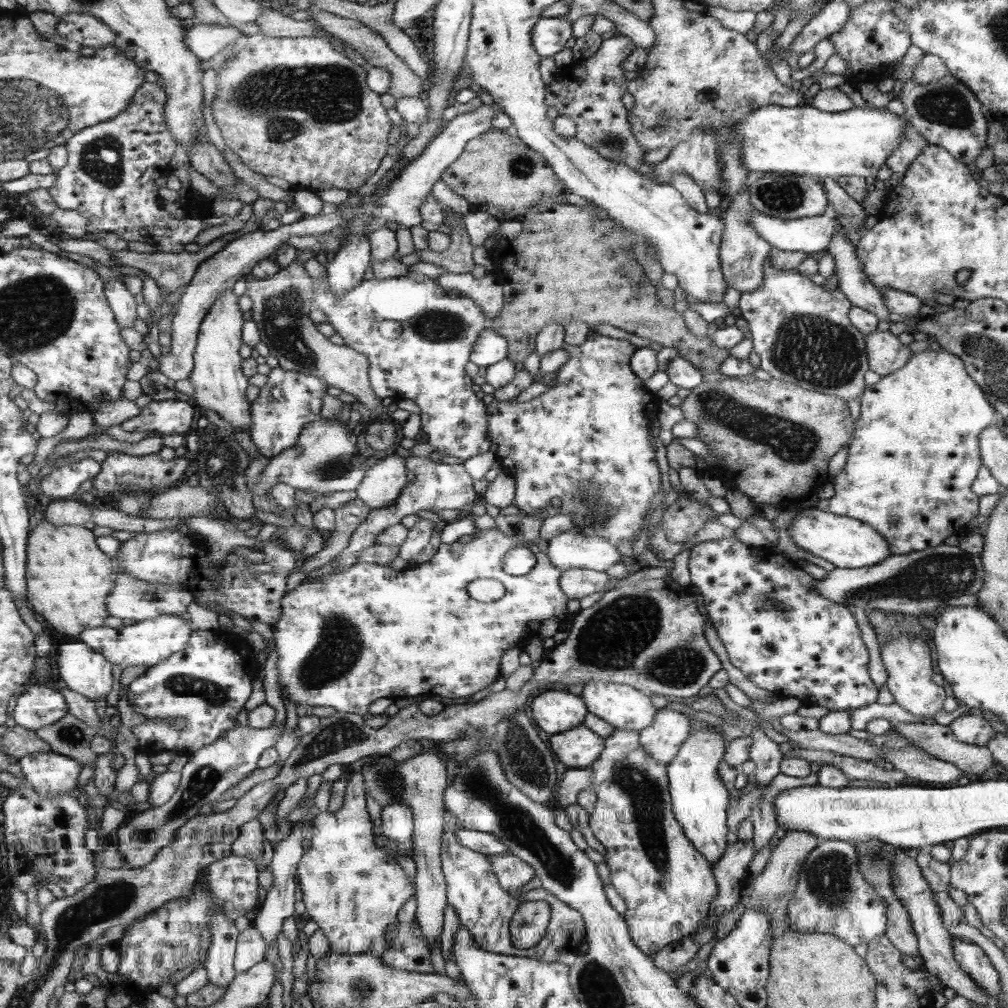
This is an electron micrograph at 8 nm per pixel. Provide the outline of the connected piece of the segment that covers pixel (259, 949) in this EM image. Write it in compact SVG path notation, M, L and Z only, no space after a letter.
M251 925L238 935L233 967L237 973L252 969L266 958L267 942L257 927Z

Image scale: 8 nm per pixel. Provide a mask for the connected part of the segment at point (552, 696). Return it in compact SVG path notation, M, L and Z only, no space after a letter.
M552 687L541 690L530 699L529 705L533 706L534 722L548 736L584 724L588 715L581 697Z

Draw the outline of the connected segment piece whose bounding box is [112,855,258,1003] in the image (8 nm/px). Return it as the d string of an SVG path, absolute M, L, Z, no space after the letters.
M230 855L209 864L201 872L201 881L193 884L188 898L168 901L140 922L127 926L122 938L112 944L118 951L120 975L120 984L113 991L124 992L133 1002L140 1003L141 996L158 991L161 984L170 984L171 974L196 961L203 967L212 941L209 924L214 898L223 906L226 918L246 917L258 902L256 860Z

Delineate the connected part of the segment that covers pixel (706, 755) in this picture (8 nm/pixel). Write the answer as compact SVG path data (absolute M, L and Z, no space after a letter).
M711 726L694 728L695 732L682 743L681 750L672 762L668 764L667 775L669 779L669 793L672 796L673 814L678 823L685 830L690 842L708 859L712 867L722 858L726 850L726 808L730 804L730 792L724 788L724 782L718 773L718 768L724 760L726 747L726 736L713 730Z

